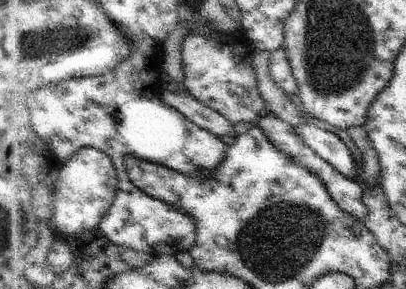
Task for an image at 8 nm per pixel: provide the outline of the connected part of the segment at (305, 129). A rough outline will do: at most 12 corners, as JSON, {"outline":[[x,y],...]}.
{"outline":[[314,124],[295,127],[346,177],[358,181],[360,165],[346,141]]}

